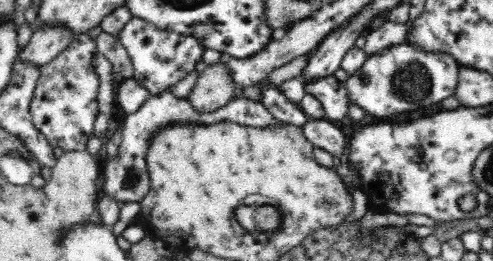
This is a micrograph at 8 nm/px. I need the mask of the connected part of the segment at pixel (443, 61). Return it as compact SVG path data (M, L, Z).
M407 43L390 46L367 57L363 66L345 82L350 100L372 119L393 118L403 110L417 110L440 104L453 96L458 82L460 64L449 54L429 53Z

